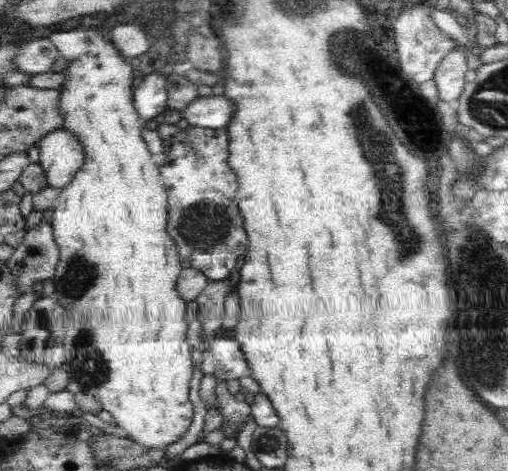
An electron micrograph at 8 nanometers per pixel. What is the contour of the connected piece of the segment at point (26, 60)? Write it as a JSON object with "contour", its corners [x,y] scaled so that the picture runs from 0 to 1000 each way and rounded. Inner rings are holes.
{"contour":[[[73,81],[61,85],[33,108],[33,140],[37,151],[49,151],[65,159],[104,153],[112,125],[120,123],[100,85],[94,81]]]}

